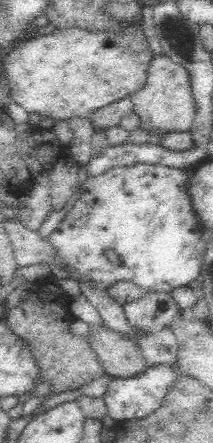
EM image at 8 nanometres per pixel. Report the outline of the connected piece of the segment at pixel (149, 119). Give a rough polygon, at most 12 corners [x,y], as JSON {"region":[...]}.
{"region":[[156,56],[130,94],[139,129],[160,143],[188,132],[196,106],[186,68]]}

